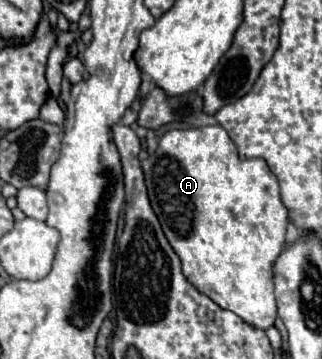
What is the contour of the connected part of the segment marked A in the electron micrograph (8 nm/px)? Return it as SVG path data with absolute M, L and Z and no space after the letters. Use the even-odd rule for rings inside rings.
M213 124L205 128L165 132L157 150L149 154L141 166L145 172L151 206L161 220L169 244L181 258L185 278L203 294L211 296L211 300L215 300L221 308L229 308L245 322L261 330L273 326L277 306L271 284L271 264L285 246L289 212L281 202L279 182L267 162L263 158L239 158L237 146L229 134L219 124Z

